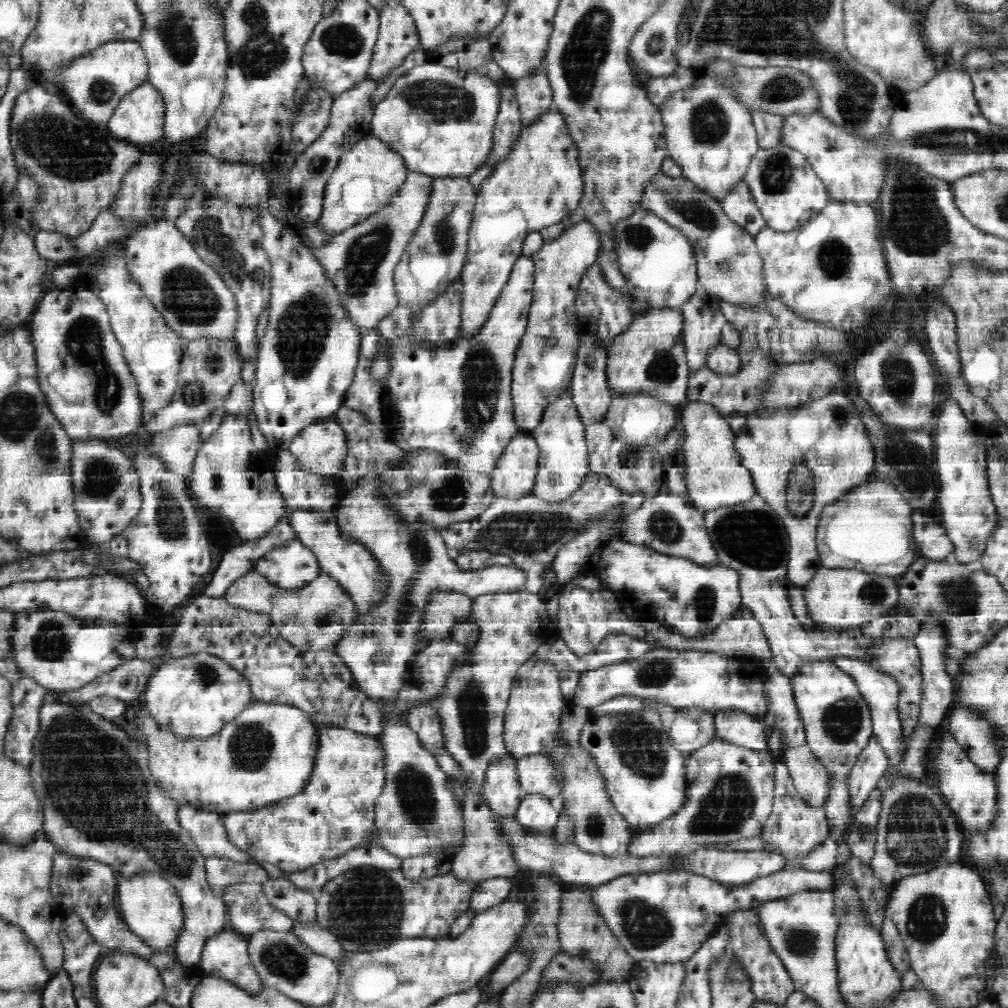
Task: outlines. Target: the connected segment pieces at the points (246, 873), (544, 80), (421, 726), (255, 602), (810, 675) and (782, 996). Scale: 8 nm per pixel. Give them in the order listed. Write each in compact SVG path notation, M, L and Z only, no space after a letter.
M206 857L205 866L209 886L217 892L230 884L238 884L238 882L263 885L270 879L269 875L258 864L238 863L227 857Z
M545 61L541 62L534 74L515 80L513 83L519 102L522 126L532 124L539 114L552 110L553 90L548 73L545 71Z
M432 704L412 707L411 710L408 710L405 721L416 732L426 751L433 754L446 751L440 719L437 710Z
M253 569L234 581L223 595L228 604L235 605L236 608L266 612L279 629L280 636L299 648L300 652L318 652L320 649L334 647L359 618L350 592L334 576L328 576L324 572L320 572L300 591L286 591L270 584L260 572Z
M831 660L804 665L787 683L793 688L795 705L804 723L806 745L831 775L830 794L822 807L829 824L829 836L840 845L847 838L857 806L850 800L847 778L850 768L856 764L859 754L872 738L871 709L852 677Z
M738 909L730 914L726 919L731 936L729 947L735 953L735 959L739 960L739 964L743 965L752 980L751 991L755 993L755 1000L784 1005L786 998L795 990L795 985L792 978L786 974L776 951L772 951L772 945L760 930L760 925L756 923L757 917L756 909Z

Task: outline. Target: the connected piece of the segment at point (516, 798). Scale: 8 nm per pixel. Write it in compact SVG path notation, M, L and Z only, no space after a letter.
M510 754L492 762L483 782L485 807L490 808L494 816L514 817L523 797L514 756Z

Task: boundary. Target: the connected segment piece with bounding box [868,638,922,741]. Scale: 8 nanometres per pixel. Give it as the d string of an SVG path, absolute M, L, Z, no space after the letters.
M885 638L882 642L873 642L868 648L869 654L872 655L875 662L880 665L880 670L894 676L895 680L902 686L899 692L899 719L903 725L903 740L910 740L910 734L914 732L918 718L920 718L920 702L922 698L922 677L921 677L921 660L919 650L915 643L908 641L908 638L897 638L896 641L888 641Z

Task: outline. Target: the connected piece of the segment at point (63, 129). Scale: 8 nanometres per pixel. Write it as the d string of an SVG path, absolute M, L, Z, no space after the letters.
M43 82L30 85L20 96L16 96L9 134L18 170L26 169L28 175L40 185L38 197L42 197L42 200L36 202L36 224L39 230L48 235L60 233L72 237L84 234L96 217L114 204L126 174L143 158L140 147L115 138L105 124L78 118L70 109L66 98L48 88Z

